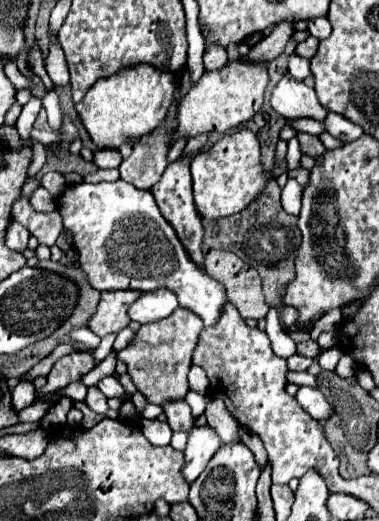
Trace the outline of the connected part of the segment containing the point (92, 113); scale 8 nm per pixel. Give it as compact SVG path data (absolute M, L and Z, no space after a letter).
M141 63L133 69L121 69L121 73L97 81L87 91L85 99L77 103L77 113L81 115L93 143L99 147L119 147L127 139L139 139L161 125L167 109L171 107L173 89L173 75L165 69Z

